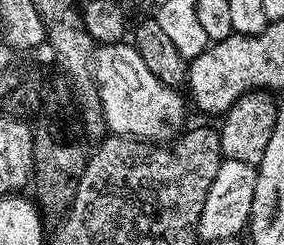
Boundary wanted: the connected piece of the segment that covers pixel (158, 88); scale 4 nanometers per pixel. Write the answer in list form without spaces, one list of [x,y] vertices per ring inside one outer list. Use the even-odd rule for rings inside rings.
[[[127,41],[97,45],[90,55],[90,69],[96,84],[96,94],[100,98],[104,125],[113,135],[166,142],[185,127],[183,95],[177,89],[162,84],[143,63],[135,46]]]

